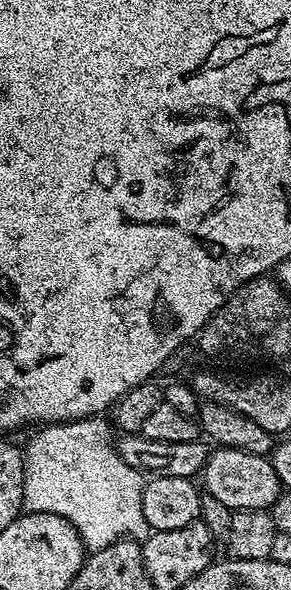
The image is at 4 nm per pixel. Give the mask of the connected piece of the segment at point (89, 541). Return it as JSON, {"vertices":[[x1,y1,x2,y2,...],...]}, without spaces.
{"vertices":[[98,414,96,416,91,416,87,420,71,420,68,424,51,424,45,427,42,427,40,430,34,431,37,432,33,437,29,440,29,445,24,445,23,455,25,458,25,489,23,490,23,504,26,509,30,512,46,512,47,514,59,514,63,518,67,518,67,522,71,522,71,526,75,526,75,530,81,536,81,542,85,545,86,549,89,552,98,552,99,550,103,550,103,546,111,546,111,542,119,542,120,540,126,538,132,538,138,542,144,541,145,537,149,535,151,529,147,526,147,518,143,518,143,490,145,489,146,481,143,479,142,473,137,472,135,469,132,469,131,466,127,464,120,457,115,447,115,435,113,436,114,429,111,427,109,429,109,424,105,421,106,417,104,415]]}

